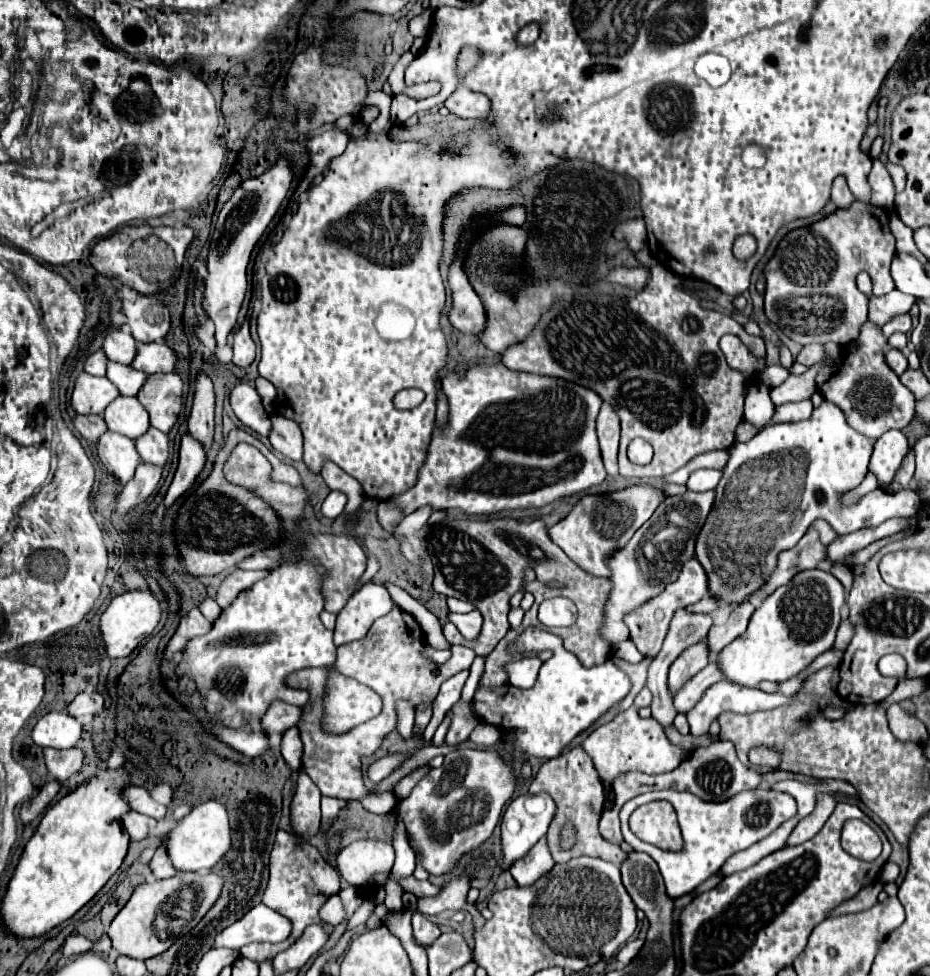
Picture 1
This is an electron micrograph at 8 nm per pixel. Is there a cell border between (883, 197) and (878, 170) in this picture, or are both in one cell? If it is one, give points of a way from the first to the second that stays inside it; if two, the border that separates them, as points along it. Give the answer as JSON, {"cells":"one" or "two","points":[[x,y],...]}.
{"cells":"one","points":[[881,184]]}

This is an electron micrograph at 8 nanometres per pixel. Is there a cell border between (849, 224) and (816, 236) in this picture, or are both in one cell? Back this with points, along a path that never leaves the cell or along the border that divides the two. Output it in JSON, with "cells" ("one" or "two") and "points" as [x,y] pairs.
{"cells":"one","points":[[832,235],[817,233]]}

